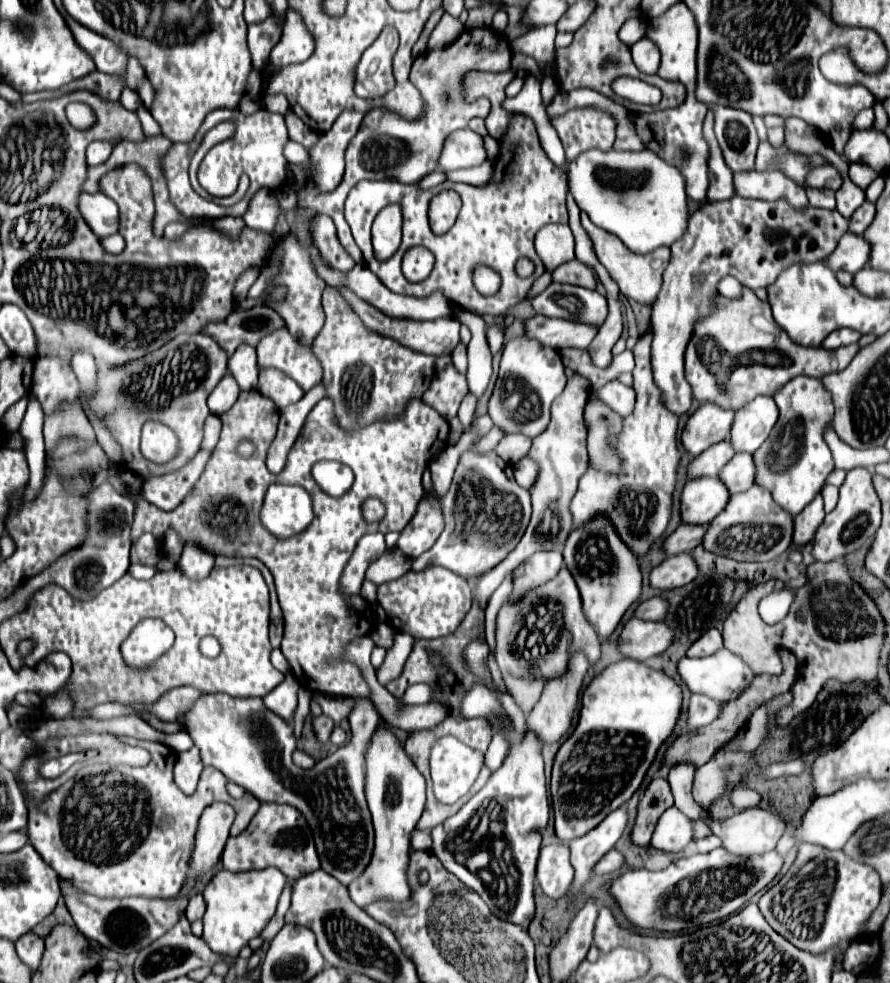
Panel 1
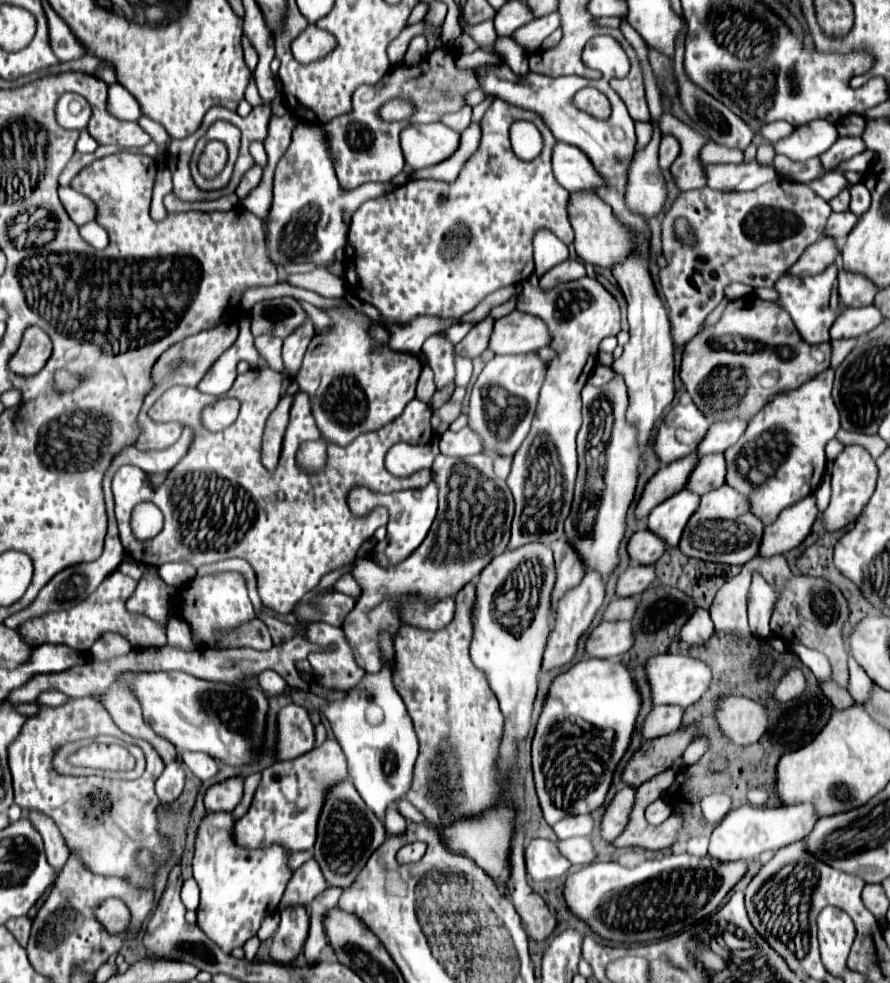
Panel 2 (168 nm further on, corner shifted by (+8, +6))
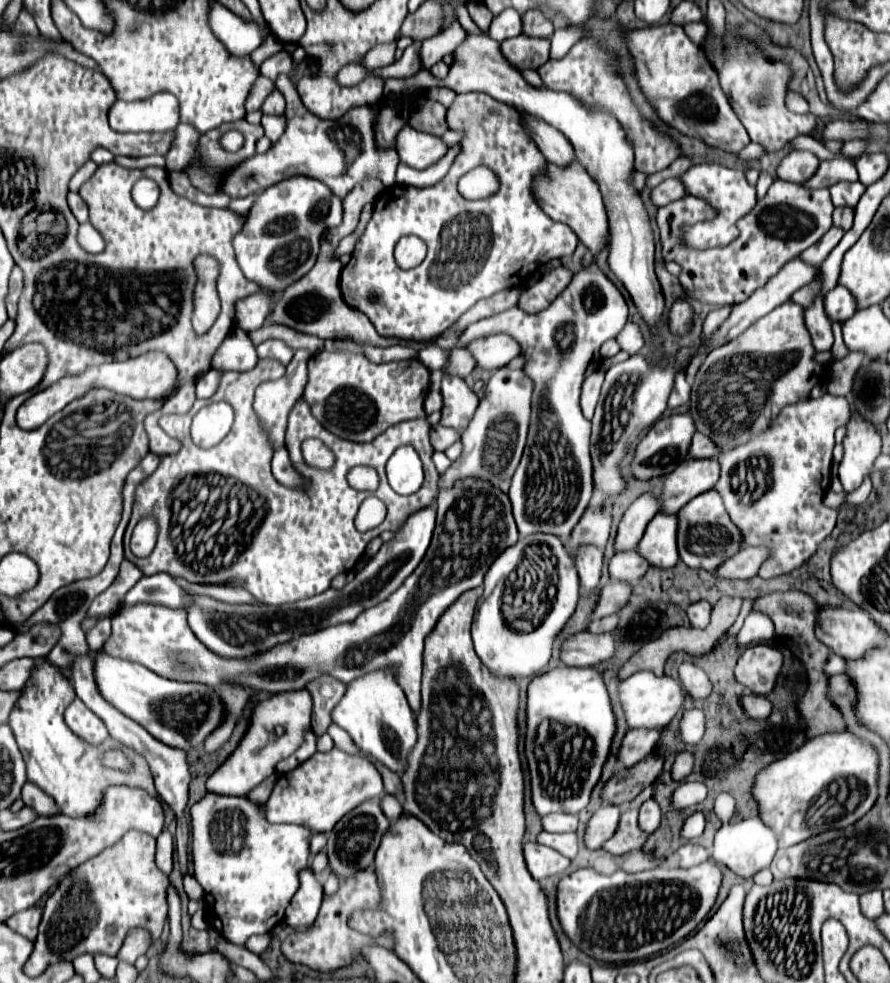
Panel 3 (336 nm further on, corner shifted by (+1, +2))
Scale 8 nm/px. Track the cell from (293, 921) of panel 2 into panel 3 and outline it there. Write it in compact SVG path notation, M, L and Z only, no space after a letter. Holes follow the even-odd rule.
M303 870L299 874L299 880L301 880L301 886L295 892L295 896L289 902L287 912L285 912L285 922L291 928L311 926L317 918L317 912L319 912L319 906L323 900L323 888L311 870Z

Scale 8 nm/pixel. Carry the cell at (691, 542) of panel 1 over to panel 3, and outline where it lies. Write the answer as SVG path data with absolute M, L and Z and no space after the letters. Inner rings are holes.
M627 550L623 554L615 554L609 562L609 574L615 580L623 580L623 582L637 582L645 576L645 572L649 570L649 562L637 552L637 550Z

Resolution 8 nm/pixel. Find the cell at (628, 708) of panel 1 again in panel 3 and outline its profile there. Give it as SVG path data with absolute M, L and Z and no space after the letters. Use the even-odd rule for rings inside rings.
M557 666L541 676L535 676L527 690L527 740L525 754L531 772L533 806L541 816L547 814L579 814L587 808L593 788L597 786L603 766L611 752L611 742L617 730L615 712L603 676L595 668Z

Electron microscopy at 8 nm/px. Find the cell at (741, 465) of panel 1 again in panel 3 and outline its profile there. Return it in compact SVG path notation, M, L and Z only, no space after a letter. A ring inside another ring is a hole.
M685 460L663 482L661 512L679 512L689 500L711 490L719 480L717 460Z

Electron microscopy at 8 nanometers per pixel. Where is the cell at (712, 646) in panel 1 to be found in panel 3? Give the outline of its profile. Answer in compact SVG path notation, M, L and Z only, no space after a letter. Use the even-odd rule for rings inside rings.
M701 600L701 602L695 602L687 608L687 616L689 616L689 622L693 628L707 628L709 626L709 618L711 618L711 604Z

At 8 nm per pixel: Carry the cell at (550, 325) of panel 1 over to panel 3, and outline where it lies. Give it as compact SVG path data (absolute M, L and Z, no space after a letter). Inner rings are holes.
M495 334L487 338L479 338L467 346L477 364L485 370L495 370L505 364L509 364L513 358L521 356L521 346L515 342L515 338L507 334Z

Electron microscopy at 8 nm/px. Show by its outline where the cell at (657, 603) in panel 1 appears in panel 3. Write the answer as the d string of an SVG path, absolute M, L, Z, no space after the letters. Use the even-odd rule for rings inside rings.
M615 614L615 616L601 618L601 620L593 620L587 630L589 630L589 632L611 632L611 630L615 630L617 624L619 624L619 616Z

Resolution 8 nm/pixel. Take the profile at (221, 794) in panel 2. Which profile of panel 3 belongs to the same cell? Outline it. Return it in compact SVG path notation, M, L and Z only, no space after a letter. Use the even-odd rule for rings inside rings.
M307 690L297 692L285 692L271 696L269 700L263 700L255 706L251 726L241 740L239 748L227 758L225 764L219 766L219 770L207 780L207 792L213 794L227 794L227 796L247 796L257 784L261 784L267 776L275 772L275 764L289 754L293 754L299 744L303 742L303 732L311 728L311 696ZM281 724L285 728L285 736L275 736L273 728Z

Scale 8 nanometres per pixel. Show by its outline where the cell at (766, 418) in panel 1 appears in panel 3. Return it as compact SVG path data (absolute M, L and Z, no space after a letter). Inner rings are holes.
M697 432L693 436L693 442L691 442L691 456L693 458L715 458L721 454L721 448L715 446L715 442L711 442L705 434Z

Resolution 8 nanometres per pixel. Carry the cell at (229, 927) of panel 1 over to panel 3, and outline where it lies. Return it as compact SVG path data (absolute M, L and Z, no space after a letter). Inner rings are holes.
M205 794L203 800L199 800L197 804L191 806L191 854L193 854L193 876L195 880L203 886L205 890L205 920L211 928L215 928L225 940L229 940L235 946L245 946L247 938L253 934L267 934L271 932L283 918L285 918L285 908L289 904L289 900L293 898L293 894L299 888L299 870L305 870L309 866L309 830L303 826L295 826L295 824L269 824L265 820L263 808L261 806L253 806L253 802L249 802L247 798L237 798L237 796L217 796L217 794Z

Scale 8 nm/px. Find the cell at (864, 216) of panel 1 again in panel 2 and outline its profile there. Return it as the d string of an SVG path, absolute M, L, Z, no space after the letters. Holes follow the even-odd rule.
M834 212L828 218L824 236L830 236L830 238L838 240L838 244L842 244L846 240L846 236L850 234L850 230L854 228L854 224L856 224L856 216L852 212L840 212L840 214Z

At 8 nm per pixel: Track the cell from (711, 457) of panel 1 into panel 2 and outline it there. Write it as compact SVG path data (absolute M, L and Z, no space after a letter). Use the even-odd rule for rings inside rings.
M690 454L682 460L676 460L664 468L660 468L648 480L648 484L644 486L644 492L636 500L636 506L634 506L636 518L638 520L646 518L654 506L658 506L666 498L670 498L672 494L682 490L688 482L688 474L692 472L692 466L696 466L696 460L698 460L698 456Z

